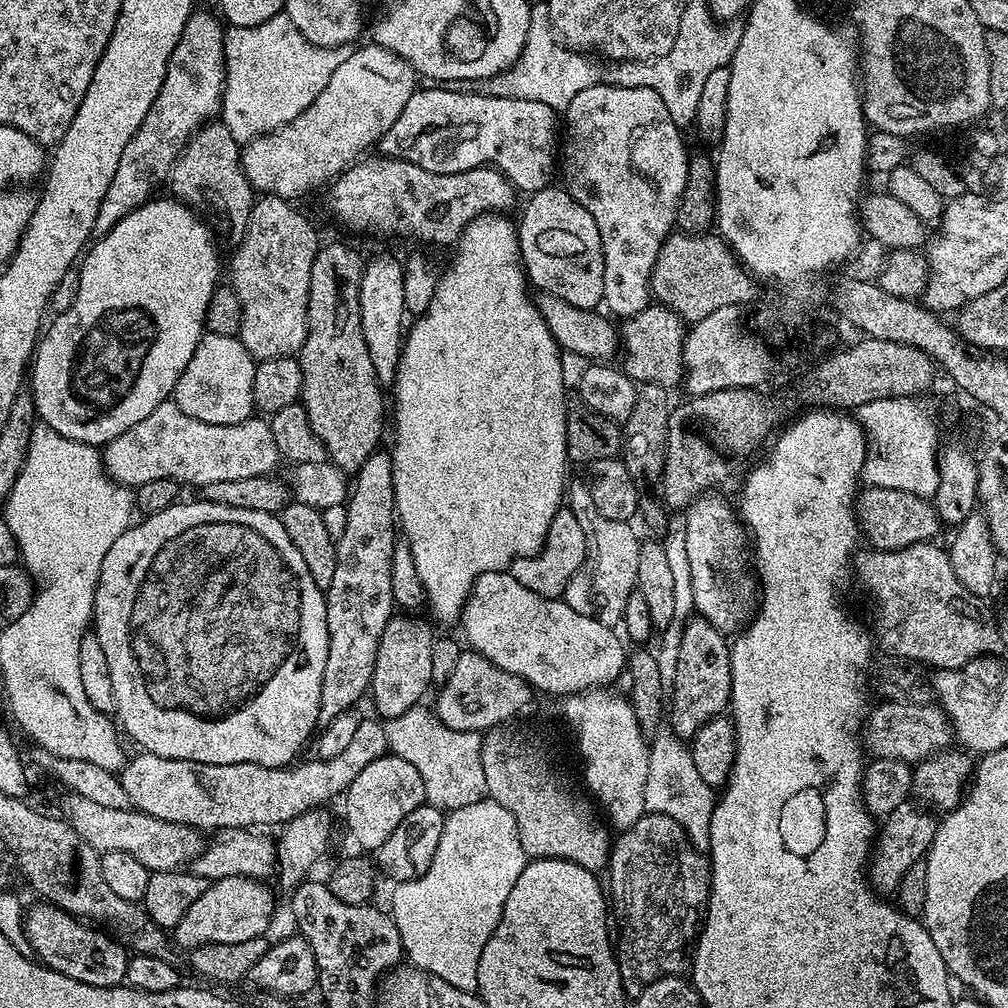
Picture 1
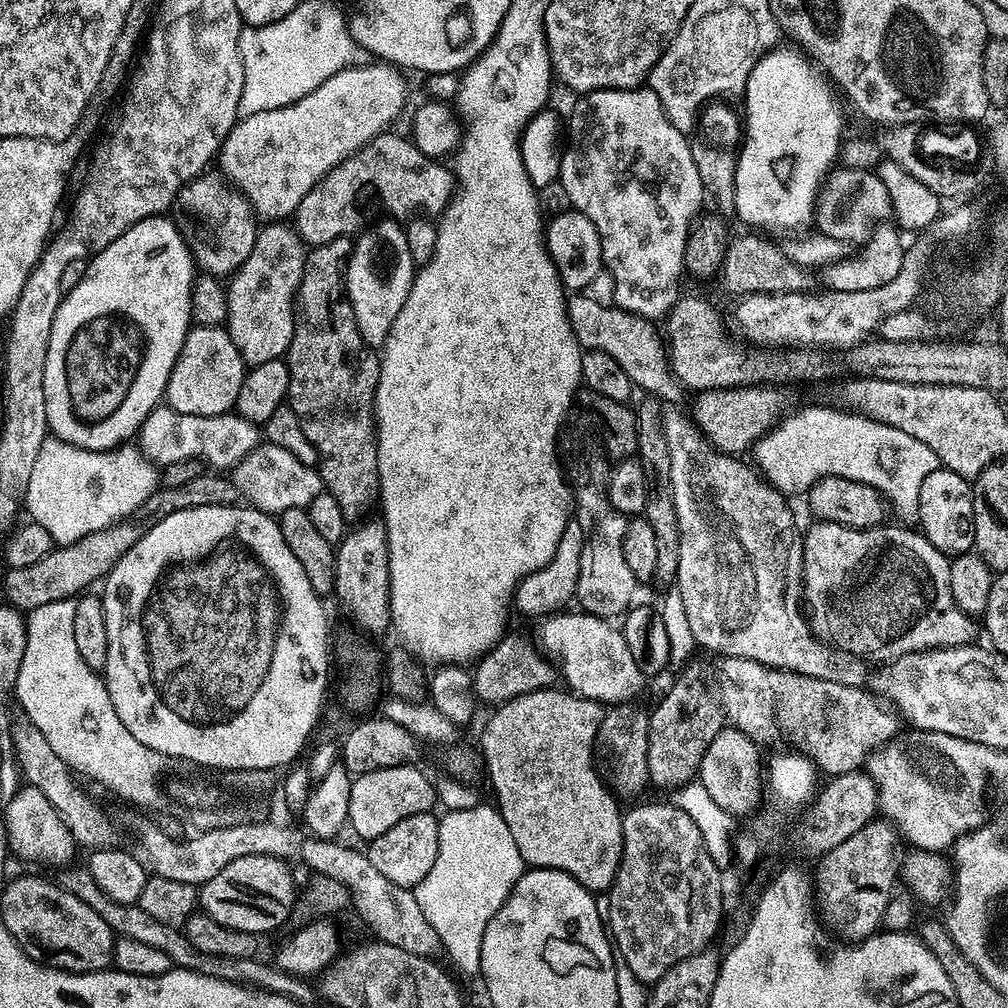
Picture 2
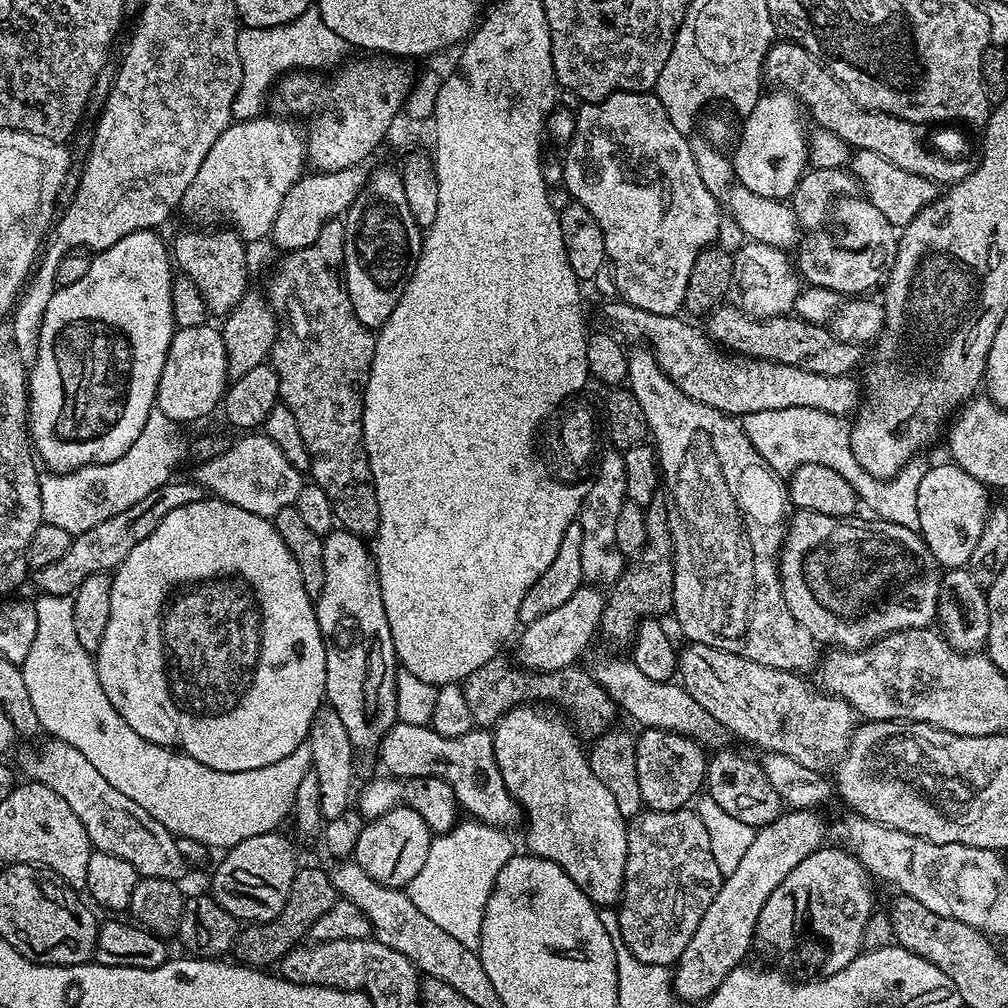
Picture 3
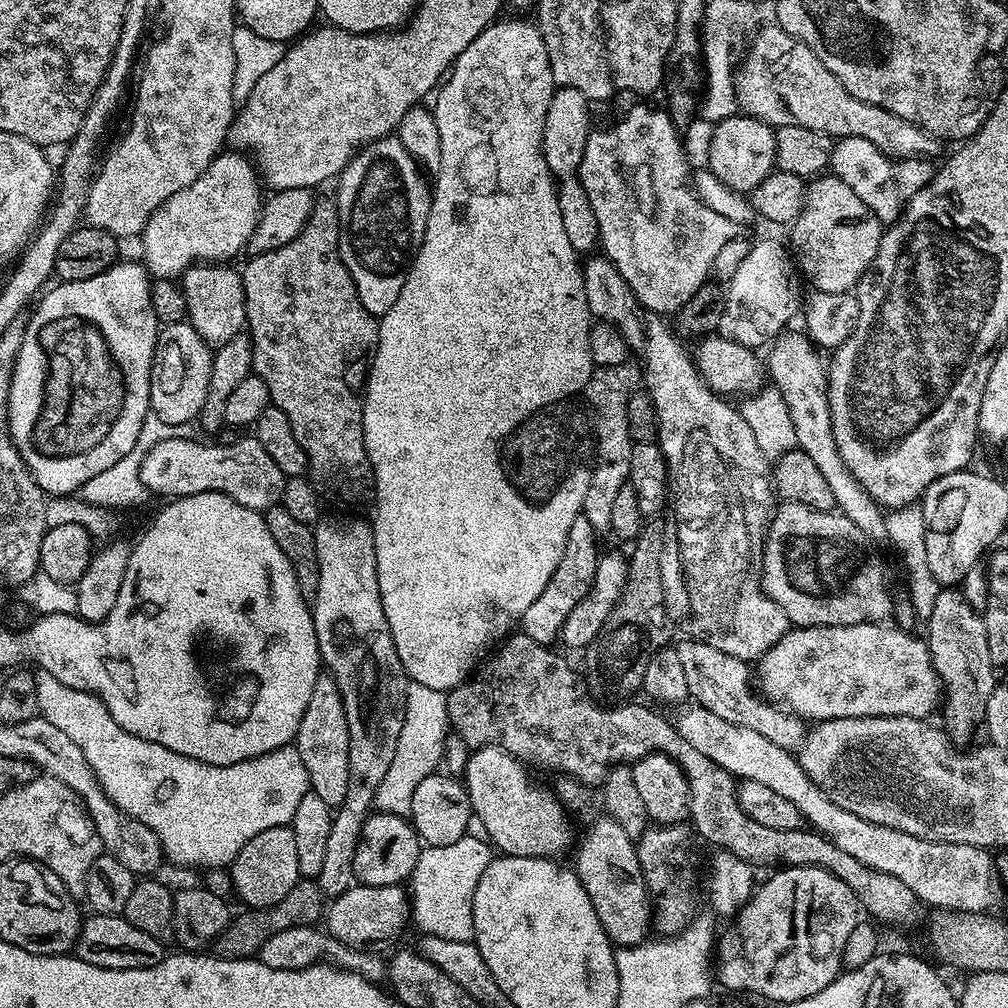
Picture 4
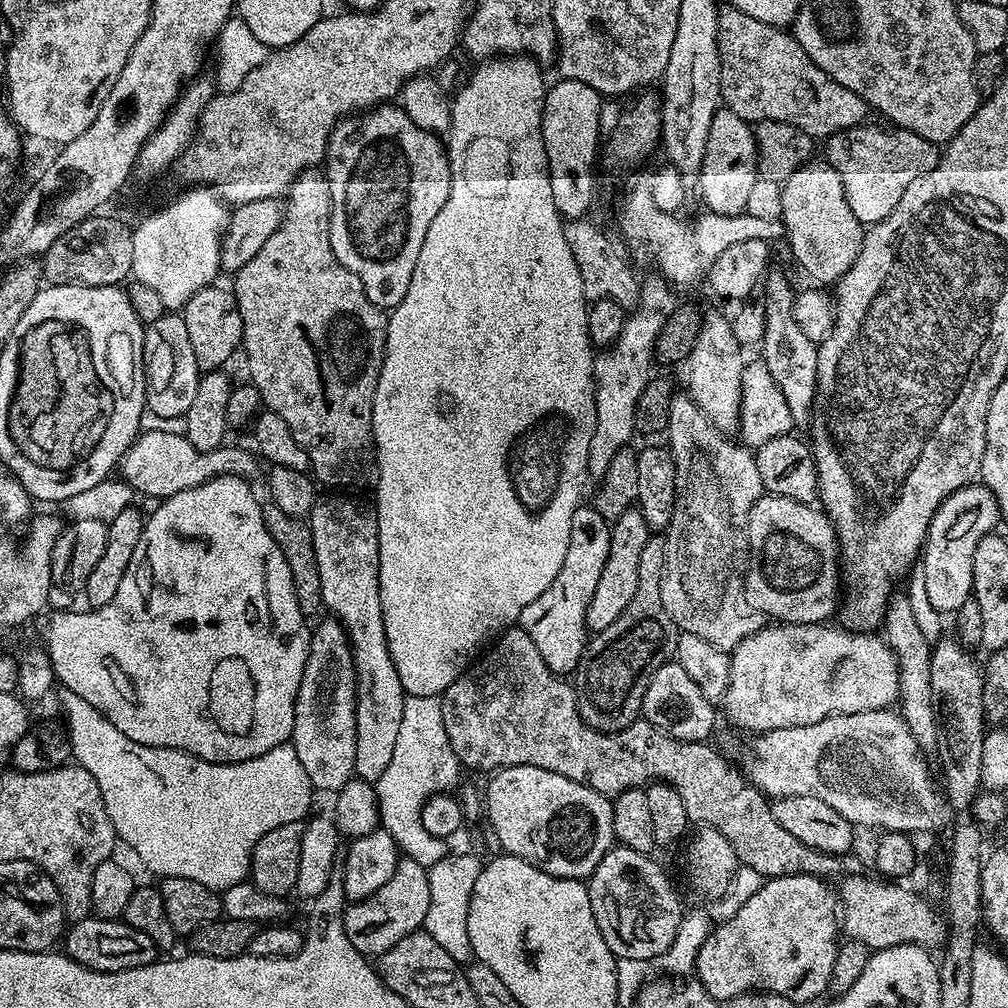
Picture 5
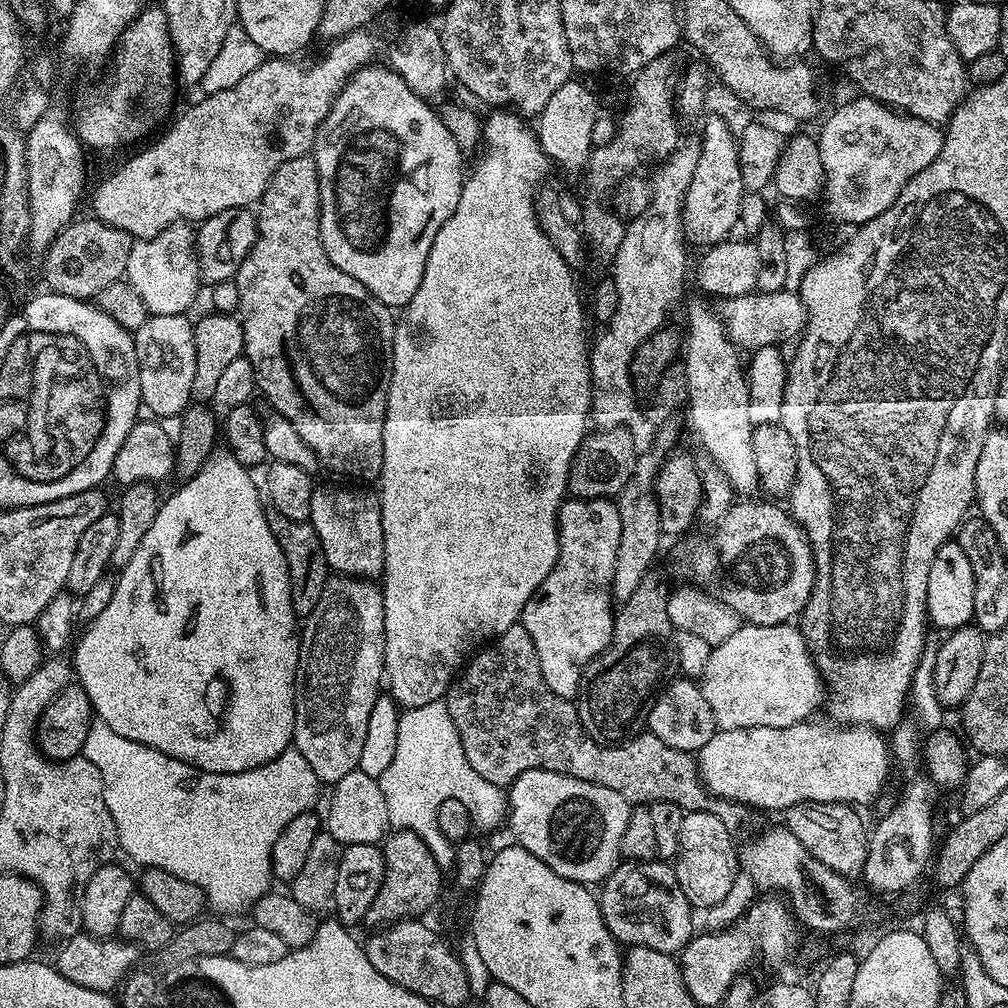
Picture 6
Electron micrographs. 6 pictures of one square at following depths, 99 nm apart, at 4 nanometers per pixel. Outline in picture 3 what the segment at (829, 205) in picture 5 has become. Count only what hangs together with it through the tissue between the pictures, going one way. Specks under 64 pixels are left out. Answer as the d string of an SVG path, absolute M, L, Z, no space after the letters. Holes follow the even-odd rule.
M858 194L841 196L836 201L834 220L840 223L840 228L844 232L832 233L828 232L829 230L816 230L803 237L798 248L798 253L800 252L800 260L798 258L799 275L814 288L825 288L841 294L867 293L864 291L874 287L876 283L879 285L885 279L886 270L891 269L896 257L898 229L879 212L878 206L874 206L869 200Z

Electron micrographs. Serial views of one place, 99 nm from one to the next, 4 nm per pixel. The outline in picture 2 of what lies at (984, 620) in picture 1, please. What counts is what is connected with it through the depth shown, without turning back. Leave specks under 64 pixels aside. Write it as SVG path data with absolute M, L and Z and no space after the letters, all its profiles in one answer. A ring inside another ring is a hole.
M816 520L805 536L803 533L802 604L813 632L823 643L861 656L865 662L891 662L928 648L953 648L973 643L977 639L978 624L955 604L950 588L949 557L938 551L923 531L911 532L908 526L888 527L851 528L838 522Z

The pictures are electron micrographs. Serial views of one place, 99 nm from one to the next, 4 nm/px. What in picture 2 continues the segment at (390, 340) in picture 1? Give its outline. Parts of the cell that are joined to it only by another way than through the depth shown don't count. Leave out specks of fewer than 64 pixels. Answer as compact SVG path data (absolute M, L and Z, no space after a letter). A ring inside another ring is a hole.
M383 219L377 224L369 223L355 237L352 250L348 253L346 269L346 291L350 306L354 310L354 322L358 322L358 334L362 334L368 347L373 350L383 349L386 338L390 334L390 326L394 326L394 318L398 318L398 310L402 310L412 289L412 280L418 271L418 265L410 256L405 229L395 219Z

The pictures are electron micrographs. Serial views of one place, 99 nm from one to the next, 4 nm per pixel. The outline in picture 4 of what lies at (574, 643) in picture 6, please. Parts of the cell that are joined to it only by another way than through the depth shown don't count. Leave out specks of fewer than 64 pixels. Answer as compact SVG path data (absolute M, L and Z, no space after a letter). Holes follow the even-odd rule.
M582 514L574 518L570 534L566 538L566 550L562 550L562 562L558 562L558 570L554 570L550 582L546 582L546 590L542 590L542 594L538 594L535 602L526 609L522 621L523 635L534 638L534 642L547 645L551 645L559 637L566 622L566 614L570 614L570 610L574 610L574 606L582 602L582 598L586 598L594 582L594 570L602 555L601 549L596 549L596 540L598 533L594 526L590 526L588 519Z

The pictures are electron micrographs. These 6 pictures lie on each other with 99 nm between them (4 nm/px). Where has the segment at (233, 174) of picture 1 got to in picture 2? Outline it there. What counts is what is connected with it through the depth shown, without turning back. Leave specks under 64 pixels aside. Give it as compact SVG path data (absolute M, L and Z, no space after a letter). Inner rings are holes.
M208 170L195 176L178 190L170 209L170 219L188 243L192 258L201 273L217 278L231 277L254 250L258 220L250 202L238 189L232 187L223 175Z

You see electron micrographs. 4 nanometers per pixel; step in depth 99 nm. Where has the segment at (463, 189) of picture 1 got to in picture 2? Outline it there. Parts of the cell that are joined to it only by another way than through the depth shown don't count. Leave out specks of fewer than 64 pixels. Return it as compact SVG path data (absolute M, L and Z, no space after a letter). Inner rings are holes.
M383 132L364 148L346 158L315 184L296 207L294 227L305 245L332 242L334 238L355 237L369 219L368 207L380 196L380 204L389 217L404 222L419 214L438 218L448 209L454 191L454 173L439 159L427 156L407 135Z

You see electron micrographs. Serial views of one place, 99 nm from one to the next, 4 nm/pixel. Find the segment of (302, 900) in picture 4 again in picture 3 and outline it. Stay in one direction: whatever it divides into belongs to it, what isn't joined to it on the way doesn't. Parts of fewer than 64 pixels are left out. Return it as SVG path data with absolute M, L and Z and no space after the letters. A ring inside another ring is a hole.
M297 867L282 914L278 914L278 918L270 922L248 924L245 932L243 929L236 937L235 959L249 968L261 970L279 965L280 959L311 933L314 922L318 922L318 918L322 918L322 914L326 914L326 910L330 910L337 899L336 887L332 885L332 877L327 871L323 872L320 868Z

